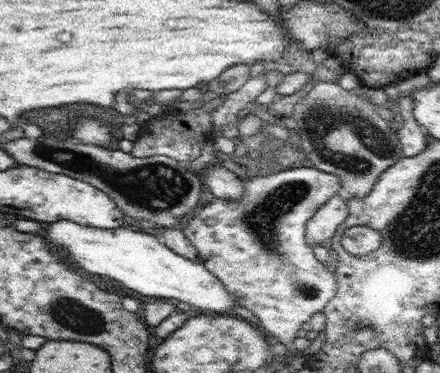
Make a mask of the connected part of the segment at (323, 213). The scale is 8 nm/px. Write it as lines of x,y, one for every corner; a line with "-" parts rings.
344,192
330,197
306,223
306,240
313,247
329,241
347,219
348,203

